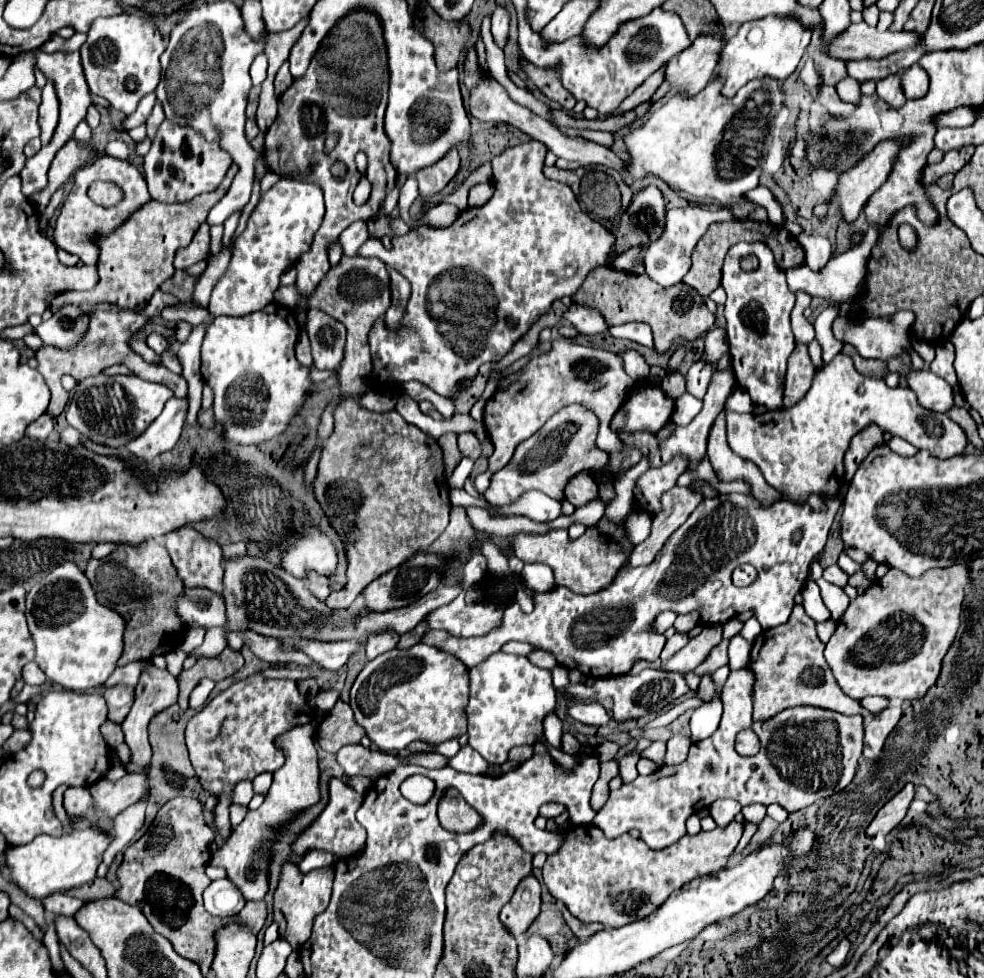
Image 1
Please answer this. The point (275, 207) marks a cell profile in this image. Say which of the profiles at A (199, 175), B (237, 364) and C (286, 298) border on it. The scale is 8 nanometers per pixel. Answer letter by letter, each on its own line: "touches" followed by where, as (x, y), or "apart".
A: apart
B: touches (244, 315)
C: touches (274, 292)

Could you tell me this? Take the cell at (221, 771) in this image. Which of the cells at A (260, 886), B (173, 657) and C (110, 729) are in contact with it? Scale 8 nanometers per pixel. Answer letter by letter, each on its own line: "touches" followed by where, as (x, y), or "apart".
A: touches (282, 735)
B: apart
C: apart

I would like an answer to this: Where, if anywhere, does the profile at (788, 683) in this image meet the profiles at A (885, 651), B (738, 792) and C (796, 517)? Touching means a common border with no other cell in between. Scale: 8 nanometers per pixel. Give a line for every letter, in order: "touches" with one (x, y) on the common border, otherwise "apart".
A: touches (835, 677)
B: touches (831, 711)
C: touches (783, 623)

